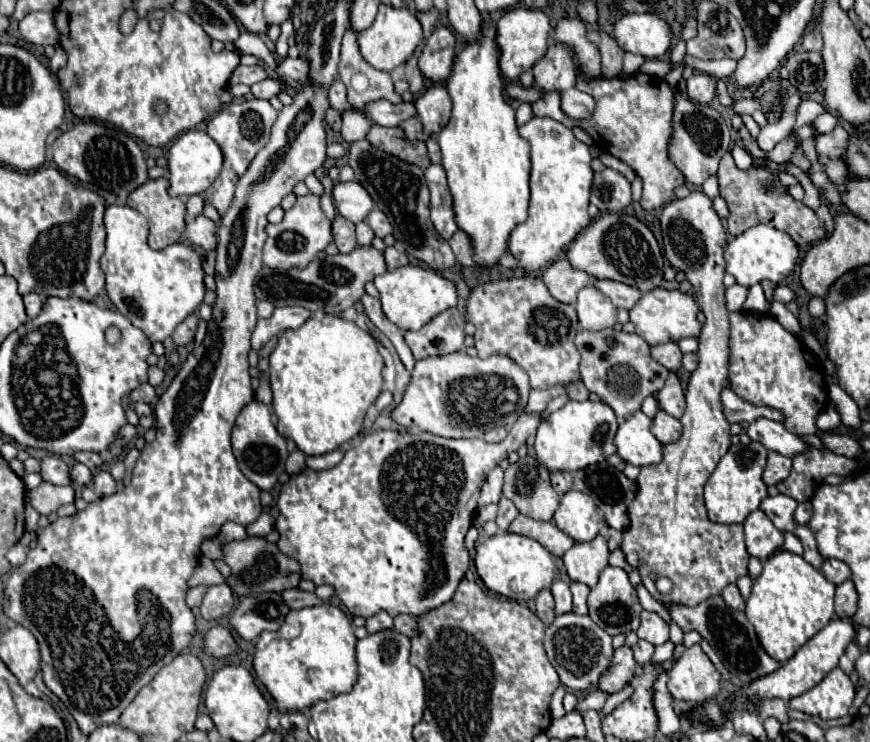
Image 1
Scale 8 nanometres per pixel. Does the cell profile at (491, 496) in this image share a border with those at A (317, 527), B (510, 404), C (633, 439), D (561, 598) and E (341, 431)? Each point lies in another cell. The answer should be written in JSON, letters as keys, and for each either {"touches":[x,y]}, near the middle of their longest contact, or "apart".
{"A":{"touches":[482,484]},"B":"apart","C":"apart","D":"apart","E":"apart"}

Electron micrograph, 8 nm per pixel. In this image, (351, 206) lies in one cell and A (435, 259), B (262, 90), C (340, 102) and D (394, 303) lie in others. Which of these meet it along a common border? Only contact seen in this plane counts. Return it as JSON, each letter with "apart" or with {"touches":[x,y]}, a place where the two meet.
{"A":{"touches":[366,190]},"B":"apart","C":"apart","D":"apart"}

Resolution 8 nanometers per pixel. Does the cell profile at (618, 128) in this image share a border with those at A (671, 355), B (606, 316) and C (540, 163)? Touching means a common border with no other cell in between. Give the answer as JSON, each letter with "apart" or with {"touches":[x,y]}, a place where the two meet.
{"A":"apart","B":"apart","C":{"touches":[551,118]}}

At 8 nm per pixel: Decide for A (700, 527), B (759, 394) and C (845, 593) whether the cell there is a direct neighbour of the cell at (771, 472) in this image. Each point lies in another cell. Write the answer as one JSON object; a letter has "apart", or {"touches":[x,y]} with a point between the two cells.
{"A":"apart","B":"apart","C":"apart"}

